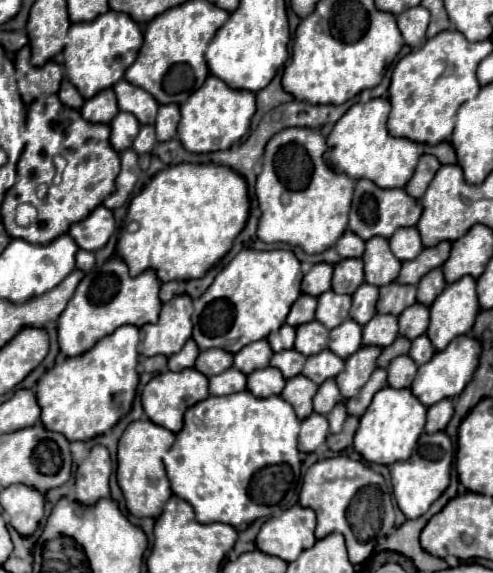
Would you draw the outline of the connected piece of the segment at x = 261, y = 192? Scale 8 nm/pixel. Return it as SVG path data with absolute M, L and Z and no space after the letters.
M298 127L298 141L304 145L308 157L312 159L312 175L310 175L310 181L304 189L298 189L298 191L292 191L288 189L280 177L276 175L274 171L274 165L270 161L270 155L268 155L268 161L264 159L264 165L262 165L262 173L258 175L258 183L256 183L256 197L258 197L258 205L262 209L262 227L258 223L258 237L266 243L290 243L290 245L298 245L302 247L306 253L320 253L324 249L330 249L334 245L334 241L346 231L348 227L348 213L350 213L350 203L352 203L352 191L354 191L354 185L356 181L344 173L334 173L326 163L324 163L324 151L326 151L326 137L320 129L312 129L312 127Z

